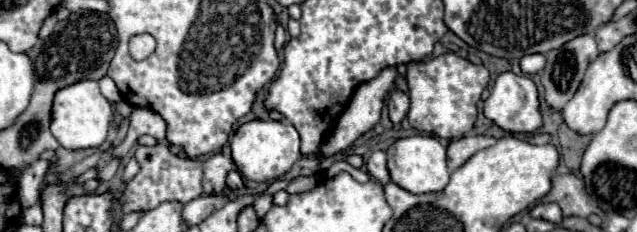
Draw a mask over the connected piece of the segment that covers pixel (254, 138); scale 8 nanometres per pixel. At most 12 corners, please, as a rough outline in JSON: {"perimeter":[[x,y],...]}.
{"perimeter":[[254,119],[232,139],[242,177],[272,183],[300,159],[290,123]]}

